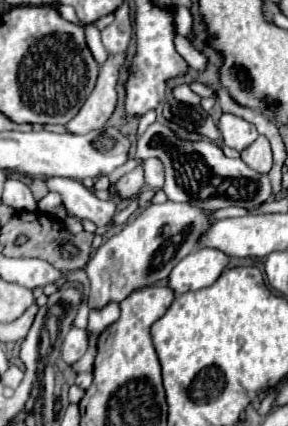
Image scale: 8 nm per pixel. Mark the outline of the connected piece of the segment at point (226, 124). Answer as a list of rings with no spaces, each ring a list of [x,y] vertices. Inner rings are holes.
[[[223,113],[219,117],[217,125],[223,135],[223,143],[237,151],[243,151],[245,147],[249,147],[259,135],[253,123],[241,119],[239,115],[233,115],[233,113]]]

